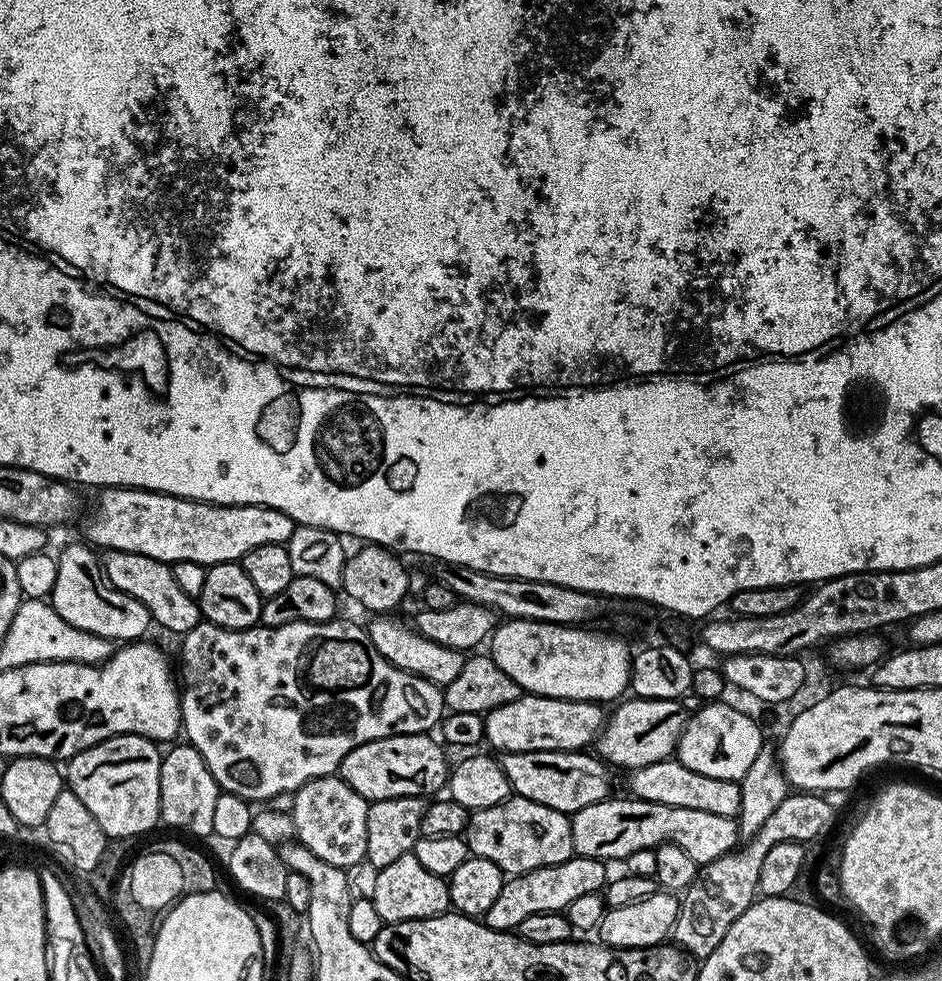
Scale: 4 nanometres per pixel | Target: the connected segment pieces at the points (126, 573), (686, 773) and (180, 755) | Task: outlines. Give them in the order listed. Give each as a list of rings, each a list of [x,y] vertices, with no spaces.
[[[108,550],[103,553],[102,567],[104,577],[122,594],[130,594],[151,614],[157,625],[161,624],[168,632],[183,634],[194,630],[194,626],[202,623],[200,605],[197,597],[186,594],[178,582],[174,582],[171,567],[160,560],[146,558],[146,554],[130,554],[126,550]]]
[[[675,758],[642,766],[629,776],[632,776],[628,780],[628,788],[632,791],[629,793],[637,800],[649,800],[686,810],[706,810],[706,814],[722,814],[733,818],[740,815],[740,786],[737,781],[694,774],[694,770],[686,770],[686,766],[682,766]]]
[[[176,742],[169,748],[172,749],[163,753],[160,762],[160,820],[192,836],[211,837],[214,806],[222,802],[220,787],[216,785],[202,754],[198,754],[198,750],[191,744]]]

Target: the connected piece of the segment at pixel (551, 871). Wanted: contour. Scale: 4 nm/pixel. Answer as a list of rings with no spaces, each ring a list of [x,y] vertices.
[[[573,855],[572,859],[561,864],[551,864],[548,868],[530,870],[523,872],[521,876],[505,879],[494,906],[486,910],[482,919],[494,930],[510,932],[519,929],[523,920],[530,918],[530,914],[564,912],[570,906],[570,902],[575,902],[581,894],[594,894],[605,887],[610,873],[604,868],[607,868],[605,861]]]

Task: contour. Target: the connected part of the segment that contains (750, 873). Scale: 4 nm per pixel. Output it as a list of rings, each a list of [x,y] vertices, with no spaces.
[[[789,791],[788,796],[782,798],[782,803],[774,809],[774,814],[766,818],[762,830],[758,830],[758,834],[745,843],[748,844],[745,848],[737,847],[722,858],[714,858],[714,862],[699,865],[694,882],[690,882],[690,886],[679,897],[680,909],[672,927],[671,939],[694,958],[710,955],[718,942],[726,938],[726,930],[730,930],[736,919],[757,899],[756,879],[767,852],[773,846],[778,846],[778,842],[787,840],[811,845],[811,840],[826,835],[835,826],[836,816],[837,808],[830,806],[823,794]]]

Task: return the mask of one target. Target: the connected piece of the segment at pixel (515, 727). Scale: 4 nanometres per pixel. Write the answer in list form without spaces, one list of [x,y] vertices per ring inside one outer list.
[[[522,694],[506,706],[498,706],[484,716],[484,740],[501,752],[579,752],[595,745],[596,737],[604,729],[606,712],[591,700],[563,700],[549,696]]]

